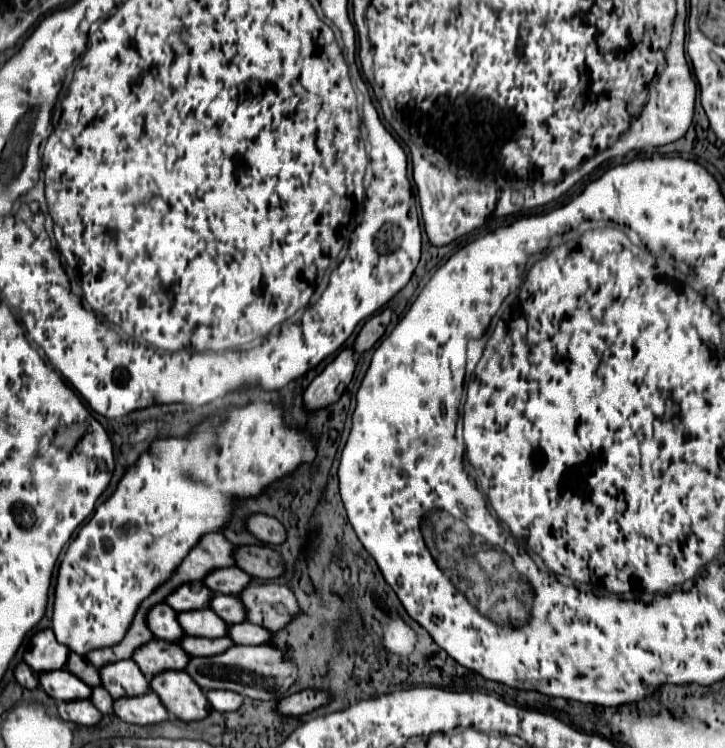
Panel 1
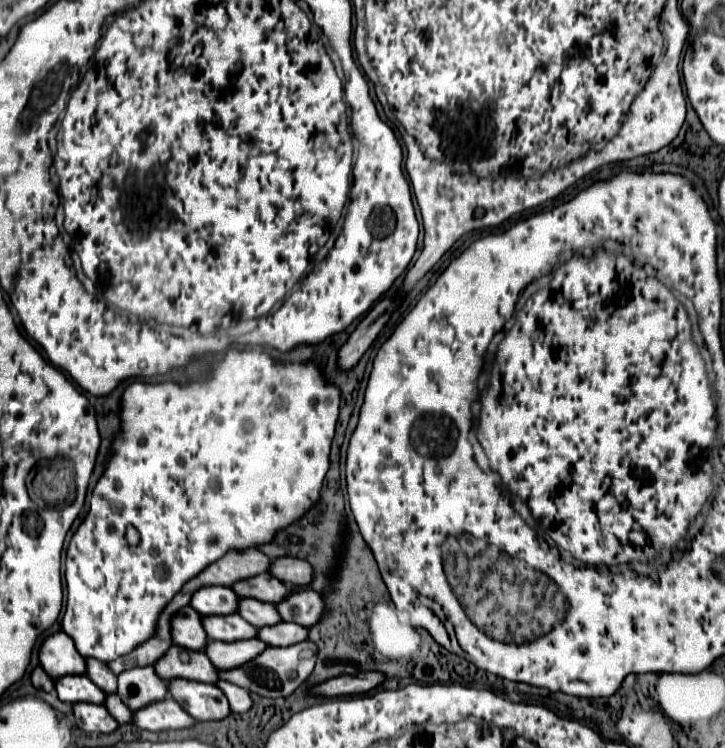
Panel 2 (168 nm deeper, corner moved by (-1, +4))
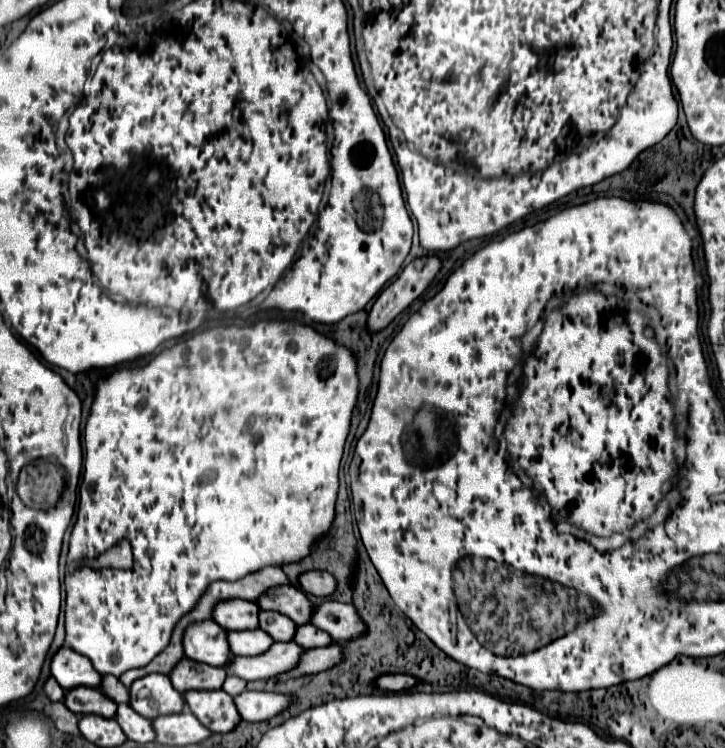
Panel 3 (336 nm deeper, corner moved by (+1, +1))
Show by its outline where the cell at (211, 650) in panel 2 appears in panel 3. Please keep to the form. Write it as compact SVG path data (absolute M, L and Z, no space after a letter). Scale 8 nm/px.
M275 642L265 654L249 656L249 658L235 656L227 670L237 674L243 680L273 678L273 676L293 670L293 666L297 666L297 662L301 660L299 656L303 652L305 648L297 646L295 642Z

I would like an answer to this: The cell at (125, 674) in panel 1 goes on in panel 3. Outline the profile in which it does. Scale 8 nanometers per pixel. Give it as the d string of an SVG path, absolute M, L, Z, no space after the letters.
M149 674L131 686L131 708L153 720L167 714L179 714L185 708L183 694L173 688L167 676Z

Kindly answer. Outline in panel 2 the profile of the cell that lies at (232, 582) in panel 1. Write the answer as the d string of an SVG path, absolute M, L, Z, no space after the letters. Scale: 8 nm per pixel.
M267 573L255 575L251 579L241 579L239 583L235 583L233 591L239 597L253 597L267 603L279 603L289 593L289 589L279 579Z

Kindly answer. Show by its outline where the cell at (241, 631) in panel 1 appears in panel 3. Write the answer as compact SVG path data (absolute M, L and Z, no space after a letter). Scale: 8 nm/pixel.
M307 624L307 626L299 626L297 628L295 642L299 646L303 646L303 648L319 648L319 646L333 644L333 638L325 630L319 630L313 624Z

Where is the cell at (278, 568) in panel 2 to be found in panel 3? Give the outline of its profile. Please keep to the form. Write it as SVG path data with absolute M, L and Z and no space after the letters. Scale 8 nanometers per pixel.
M317 570L301 574L299 582L301 582L303 592L313 594L313 596L321 596L321 598L331 596L337 588L337 582L329 572L317 572Z

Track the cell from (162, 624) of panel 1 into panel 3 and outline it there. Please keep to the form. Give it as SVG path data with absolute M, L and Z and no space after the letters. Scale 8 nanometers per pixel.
M207 620L207 622L191 624L183 638L185 656L201 664L225 668L233 658L225 634L227 630L217 626L217 622Z

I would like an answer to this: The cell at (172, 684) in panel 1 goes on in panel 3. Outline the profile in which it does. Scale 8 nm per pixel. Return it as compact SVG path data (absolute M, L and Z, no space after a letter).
M191 690L185 694L189 710L211 732L231 732L241 722L233 696L223 690Z

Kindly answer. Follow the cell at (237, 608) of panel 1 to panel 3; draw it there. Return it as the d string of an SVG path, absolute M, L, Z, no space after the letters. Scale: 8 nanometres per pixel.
M259 612L261 630L265 630L275 642L289 642L293 640L293 632L297 632L297 624L291 622L291 618L277 614L277 612Z

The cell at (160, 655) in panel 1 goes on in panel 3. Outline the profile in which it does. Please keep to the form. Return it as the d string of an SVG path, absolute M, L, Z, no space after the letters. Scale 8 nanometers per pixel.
M183 658L169 674L173 688L181 694L189 690L217 690L223 686L225 676L227 676L225 668L199 664L189 658Z

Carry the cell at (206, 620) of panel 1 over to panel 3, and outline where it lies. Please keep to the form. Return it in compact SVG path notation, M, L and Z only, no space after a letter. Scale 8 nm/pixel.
M261 628L257 630L245 630L245 632L229 632L229 646L235 656L255 656L265 654L269 646L275 642L265 634Z

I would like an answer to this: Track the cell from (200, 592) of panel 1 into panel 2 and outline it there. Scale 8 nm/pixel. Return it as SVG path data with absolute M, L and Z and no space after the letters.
M201 587L191 597L191 607L199 611L199 615L231 615L237 611L239 597L229 587Z

